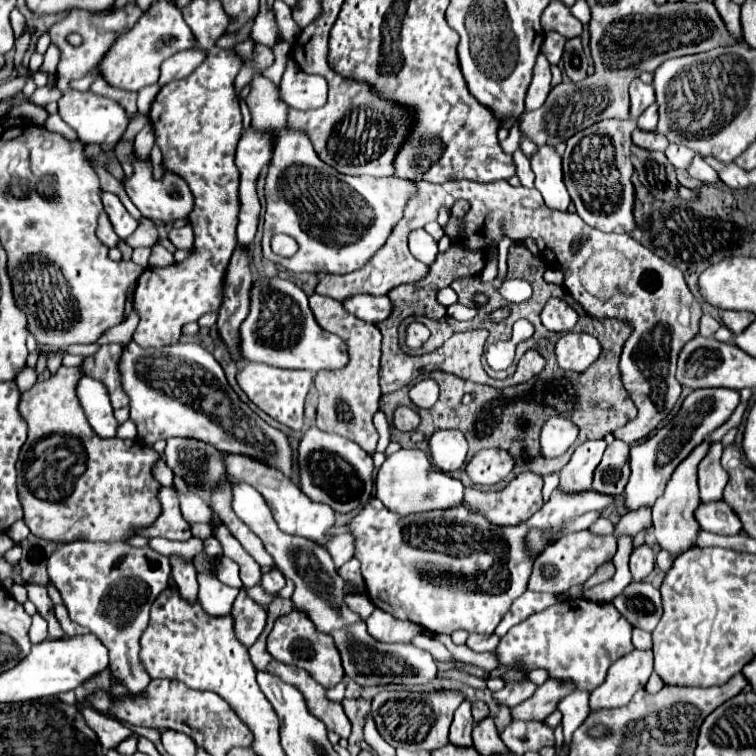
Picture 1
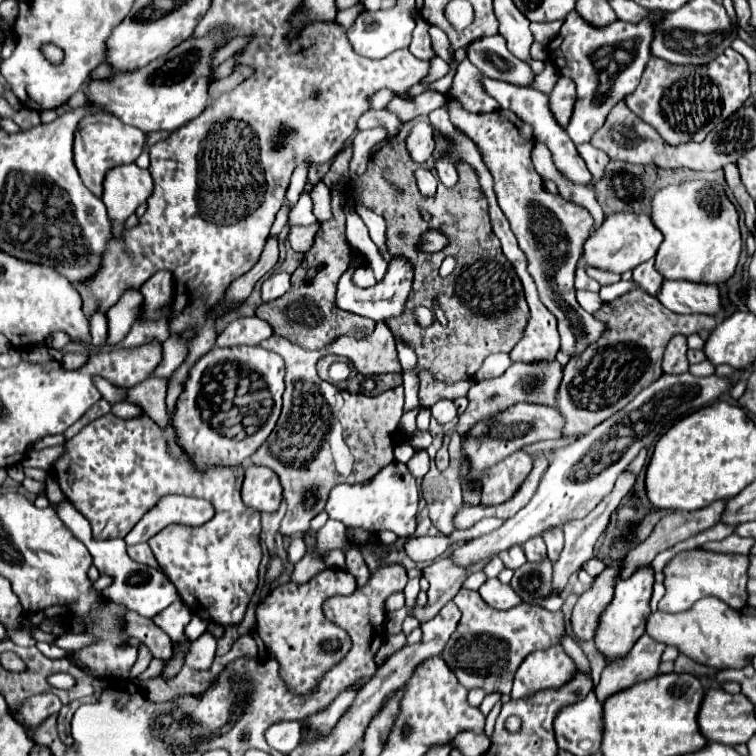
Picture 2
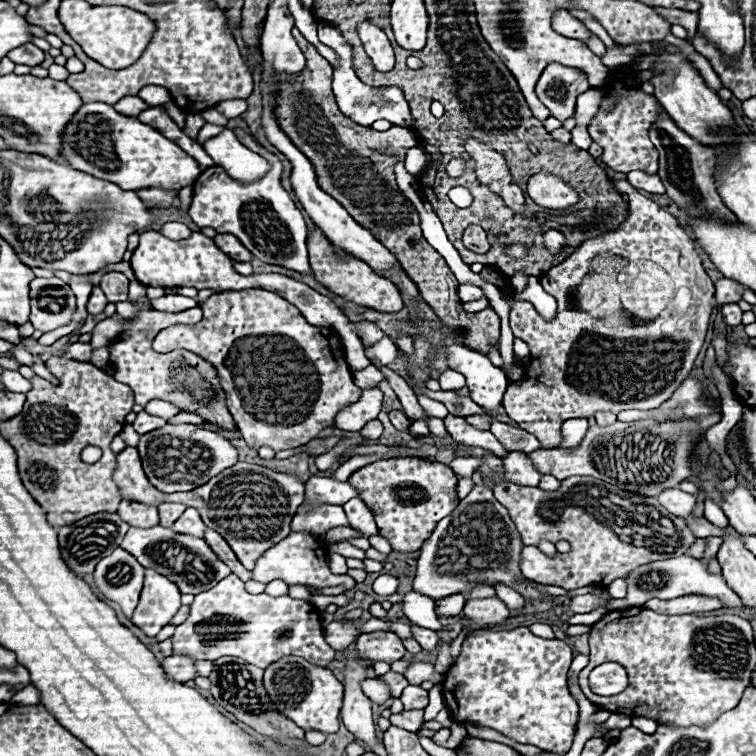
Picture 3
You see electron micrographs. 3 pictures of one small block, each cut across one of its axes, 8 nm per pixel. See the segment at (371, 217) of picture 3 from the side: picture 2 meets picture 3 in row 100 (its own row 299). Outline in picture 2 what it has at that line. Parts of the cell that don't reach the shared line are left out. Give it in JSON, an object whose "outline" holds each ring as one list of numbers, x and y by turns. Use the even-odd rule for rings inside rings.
{"outline":[[332,192,332,220,328,220,326,224,322,224,316,240,314,240,314,248,310,248,310,252,306,252,302,266,298,266,296,270,296,278,292,280,292,288,278,300,268,302,258,306,256,316,270,322,274,332,280,336,290,338,294,344,308,348,308,350,322,350,324,346,332,344,336,338,340,336,352,336,352,338,363,338,370,336,374,332,376,322,364,316,356,316,352,312,344,312,336,308,336,282,342,276,342,272,350,266,350,246,346,242,344,236,344,208,342,208,342,196,338,196,338,192],[308,268,316,268,316,276,312,280,306,278,306,270]]}

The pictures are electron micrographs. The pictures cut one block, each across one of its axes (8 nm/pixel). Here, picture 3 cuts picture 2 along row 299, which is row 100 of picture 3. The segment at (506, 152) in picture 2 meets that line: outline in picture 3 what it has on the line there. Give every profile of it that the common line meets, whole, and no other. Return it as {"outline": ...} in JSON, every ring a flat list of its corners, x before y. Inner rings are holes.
{"outline":[[558,62,548,64,536,84,538,98,560,122,574,116,576,98,586,90,588,90,586,74,578,68,568,68]]}

